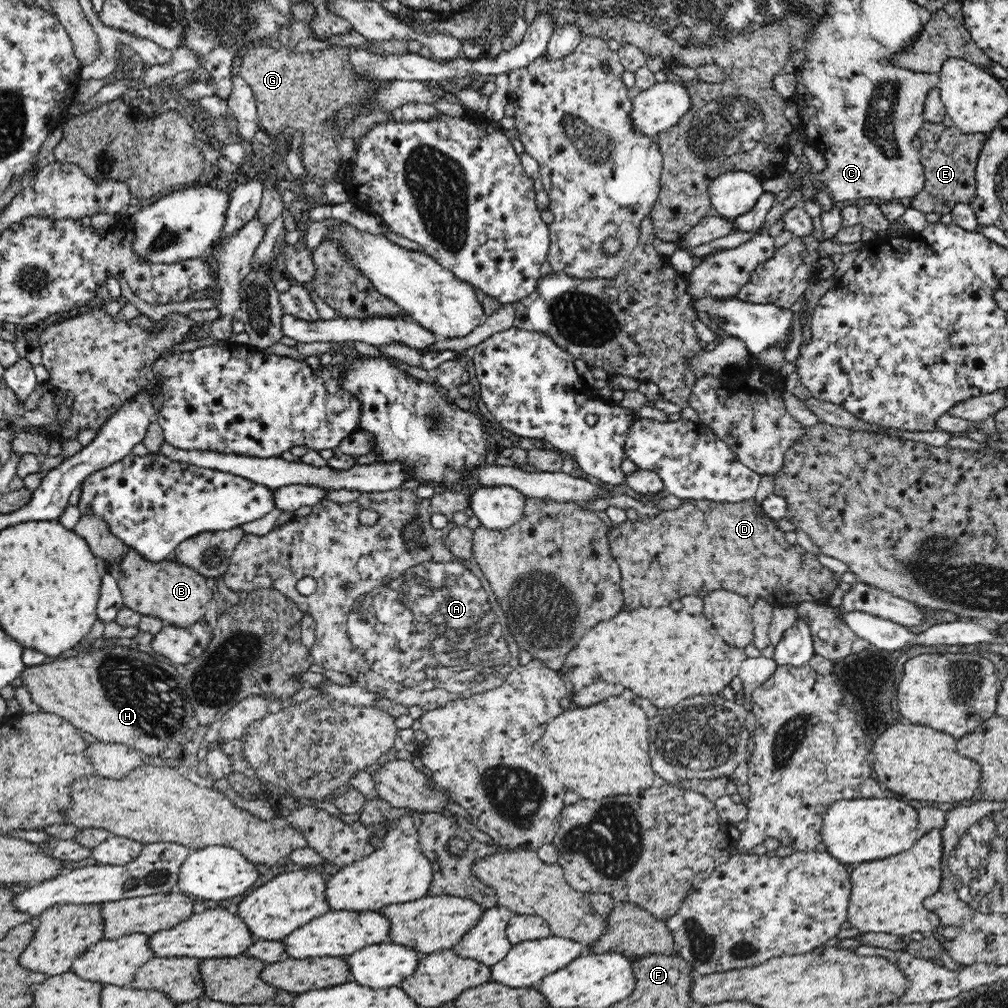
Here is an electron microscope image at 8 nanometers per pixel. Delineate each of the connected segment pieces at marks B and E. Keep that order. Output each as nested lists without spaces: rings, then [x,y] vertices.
[[[129,548],[119,564],[118,573],[118,586],[126,607],[178,628],[190,628],[198,622],[205,622],[206,605],[213,600],[213,593],[206,585],[206,577],[193,568],[172,559],[153,563]]]
[[[924,123],[918,138],[922,140],[922,167],[925,173],[924,188],[905,201],[906,208],[916,209],[929,215],[937,213],[948,219],[950,212],[958,203],[970,203],[976,194],[975,169],[977,161],[987,140],[987,136],[978,134],[964,134],[960,129],[946,127],[942,123]]]

